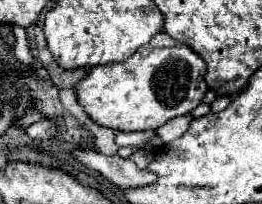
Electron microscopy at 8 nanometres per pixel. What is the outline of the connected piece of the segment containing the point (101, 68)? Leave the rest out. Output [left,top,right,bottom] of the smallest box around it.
[75,31,207,131]

